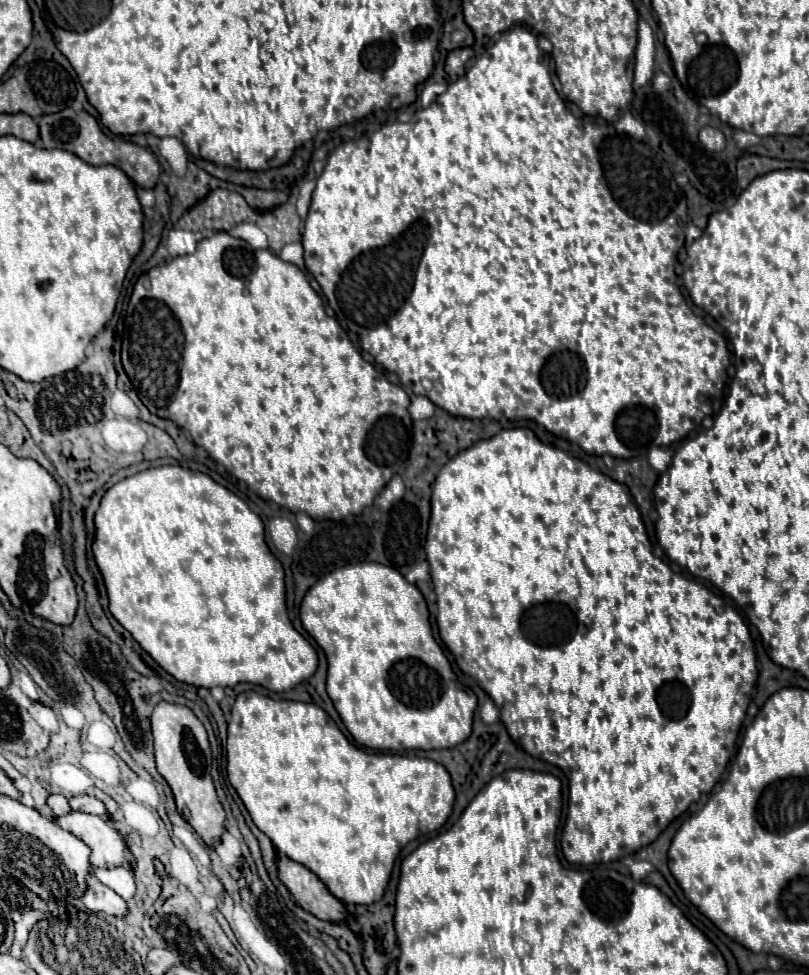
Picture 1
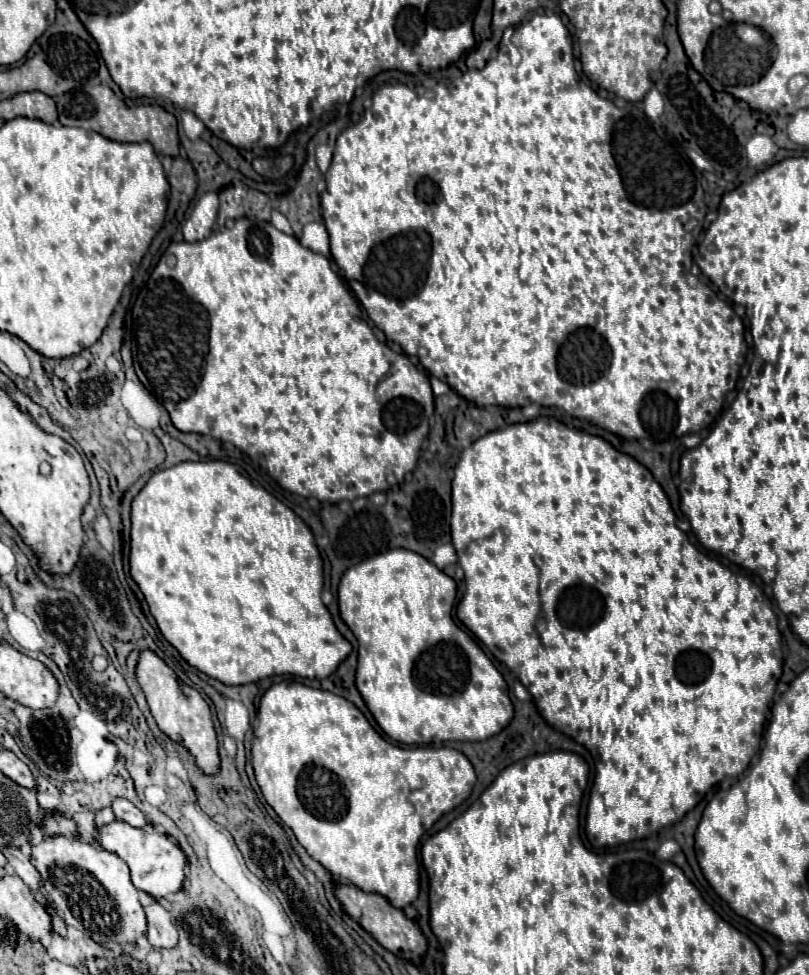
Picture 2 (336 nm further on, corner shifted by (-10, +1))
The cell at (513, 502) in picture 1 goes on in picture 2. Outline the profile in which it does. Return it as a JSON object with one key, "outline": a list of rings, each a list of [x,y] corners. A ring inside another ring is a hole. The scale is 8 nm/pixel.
{"outline":[[[539,417],[487,433],[461,453],[455,467],[451,539],[467,583],[457,607],[457,617],[521,679],[535,697],[543,719],[585,745],[597,761],[585,825],[587,839],[595,849],[645,839],[657,833],[661,827],[683,819],[713,785],[725,777],[741,775],[759,749],[765,711],[783,669],[777,615],[773,607],[769,609],[769,599],[763,589],[749,577],[733,573],[719,559],[701,553],[675,523],[677,517],[671,503],[647,467],[631,455],[613,449],[603,437],[569,429],[553,417]]]}

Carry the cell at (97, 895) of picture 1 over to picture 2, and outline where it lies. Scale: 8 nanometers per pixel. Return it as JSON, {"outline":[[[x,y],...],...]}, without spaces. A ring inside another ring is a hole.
{"outline":[[[159,903],[147,905],[145,913],[147,913],[147,921],[149,921],[149,931],[147,931],[149,943],[155,947],[173,949],[177,945],[179,935],[171,921],[171,913],[167,909],[163,909]]]}

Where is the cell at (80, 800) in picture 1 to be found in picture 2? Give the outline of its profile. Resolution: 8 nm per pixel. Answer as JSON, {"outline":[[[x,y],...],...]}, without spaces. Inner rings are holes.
{"outline":[[[115,799],[113,801],[113,813],[117,815],[117,819],[121,819],[133,827],[145,827],[147,825],[145,815],[127,799]]]}

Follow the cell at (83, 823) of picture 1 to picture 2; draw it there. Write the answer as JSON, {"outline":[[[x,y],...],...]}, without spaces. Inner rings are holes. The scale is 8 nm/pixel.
{"outline":[[[113,821],[99,829],[99,843],[107,851],[119,855],[129,865],[131,881],[137,889],[141,889],[153,897],[167,897],[167,895],[183,889],[187,857],[181,851],[181,847],[177,843],[173,843],[171,839],[161,837],[153,831],[131,827],[125,821]]]}

